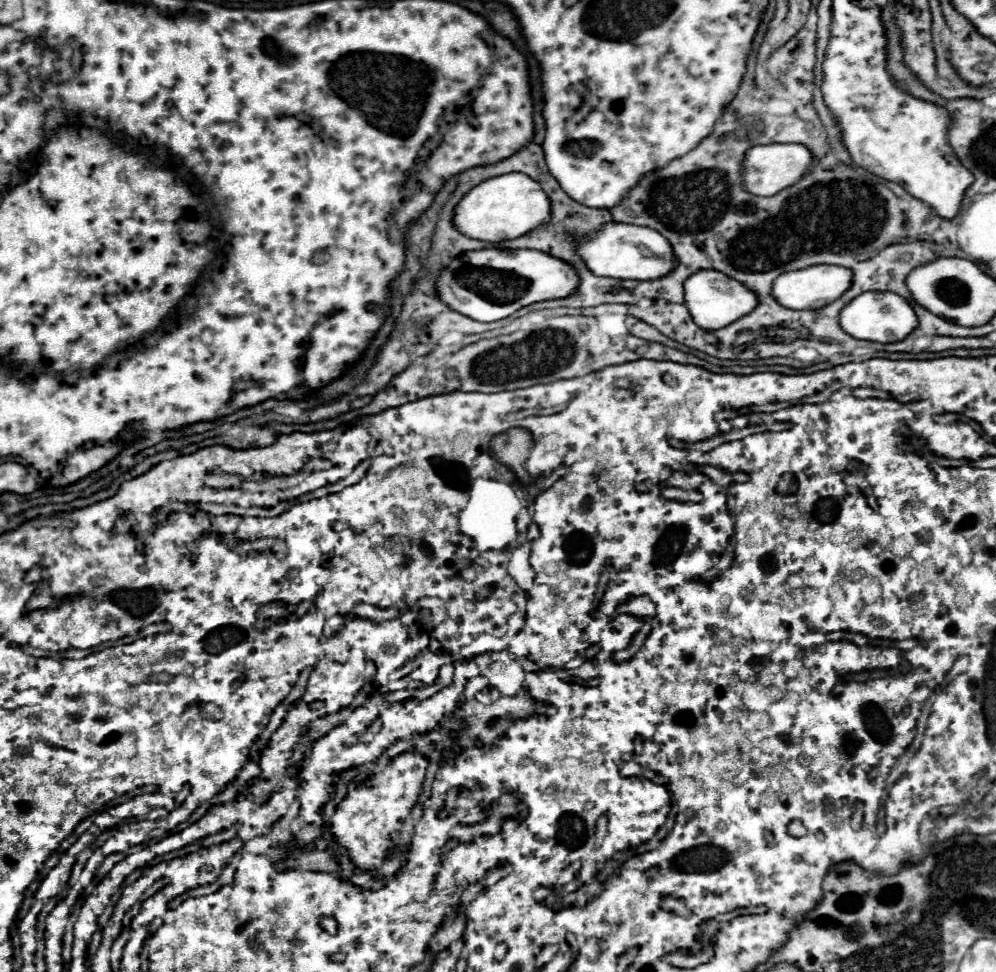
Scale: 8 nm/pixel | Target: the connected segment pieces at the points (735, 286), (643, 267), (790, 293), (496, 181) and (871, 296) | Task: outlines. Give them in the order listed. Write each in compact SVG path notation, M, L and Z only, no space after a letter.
M700 270L700 272L692 274L684 282L684 296L686 296L686 306L688 306L694 322L704 330L726 328L732 322L736 322L738 318L750 314L760 302L758 296L750 288L746 288L744 284L740 284L738 280L734 280L726 274L720 274L718 270Z
M616 222L602 226L596 234L584 236L578 254L596 276L608 276L618 280L658 280L668 276L678 266L672 244L660 232Z
M820 264L820 266L810 266L810 268L804 268L804 270L780 274L776 278L774 286L772 286L772 294L786 308L818 310L818 308L824 308L824 306L832 304L834 300L838 300L850 286L852 286L852 270L848 270L844 266Z
M520 172L504 174L500 178L490 178L488 182L482 182L480 186L472 188L454 208L454 226L462 234L492 244L520 238L548 224L550 218L552 218L552 204L548 194L544 194L544 190L536 180Z
M868 292L868 294L860 294L860 298L854 298L840 312L840 326L846 334L850 334L858 340L890 344L890 342L900 342L906 336L910 336L918 328L918 318L916 318L912 306L898 294Z

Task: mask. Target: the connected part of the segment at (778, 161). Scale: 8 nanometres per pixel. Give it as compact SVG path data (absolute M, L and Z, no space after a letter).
M768 144L754 146L746 152L742 162L744 188L756 196L774 196L784 188L794 186L814 168L814 156L804 144Z

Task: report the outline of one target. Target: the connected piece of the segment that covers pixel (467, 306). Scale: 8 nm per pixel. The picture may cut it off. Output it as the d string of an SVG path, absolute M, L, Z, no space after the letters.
M476 250L466 252L448 262L446 270L438 278L438 294L452 310L478 320L494 322L512 316L516 310L534 302L568 298L576 294L580 276L572 264L538 252L538 250Z

